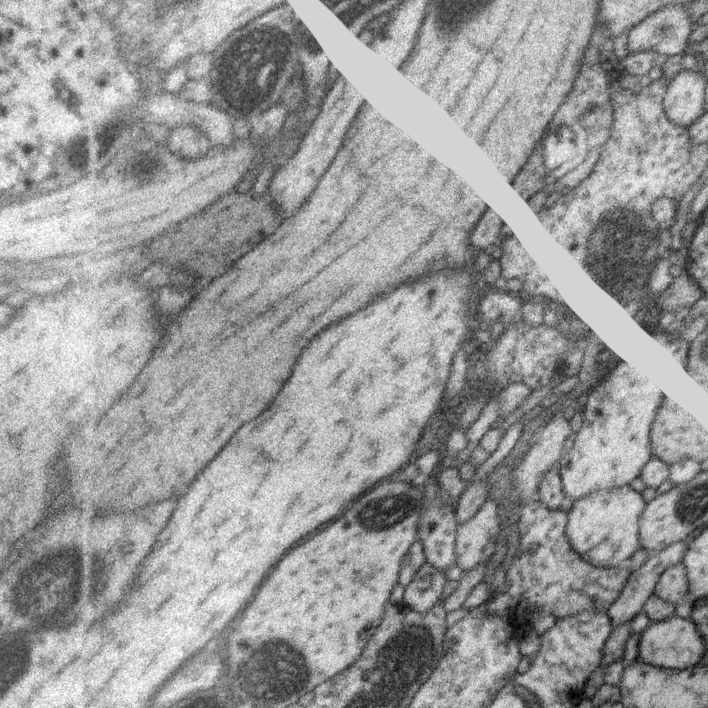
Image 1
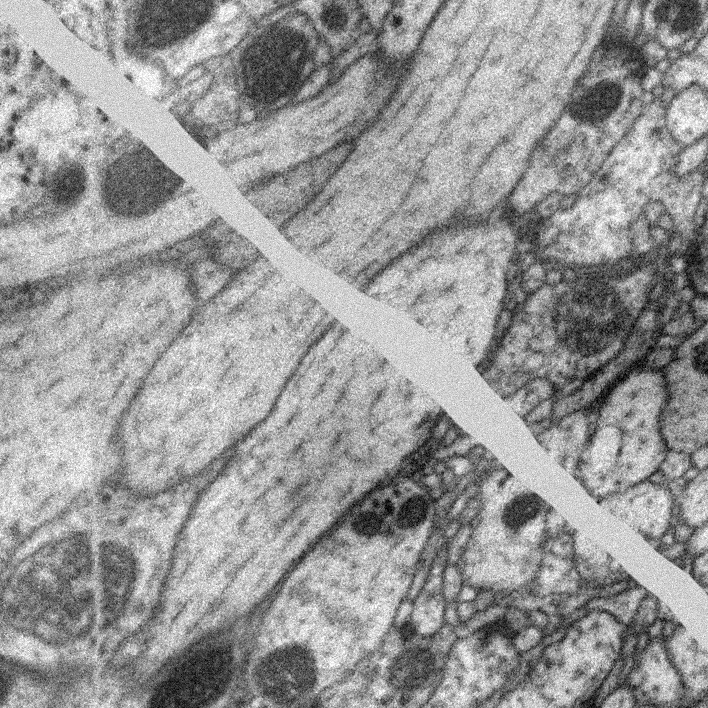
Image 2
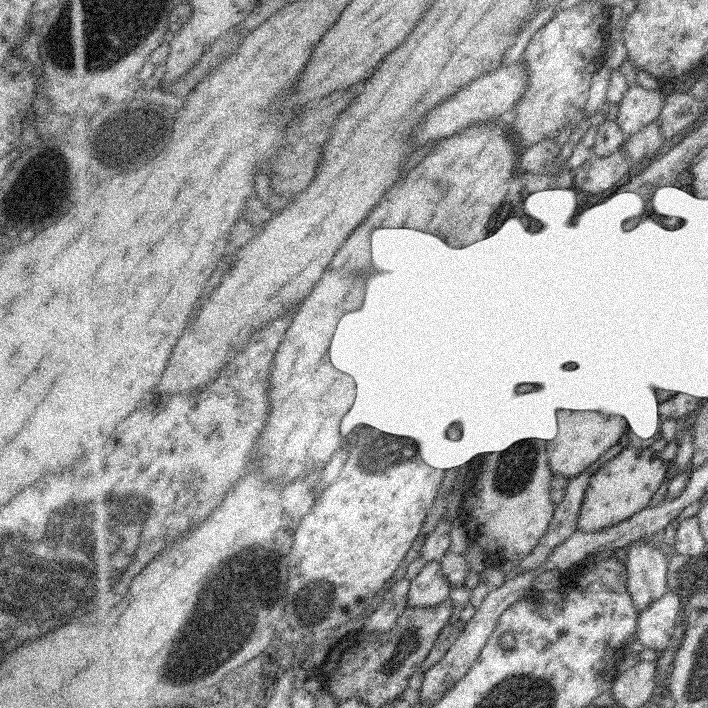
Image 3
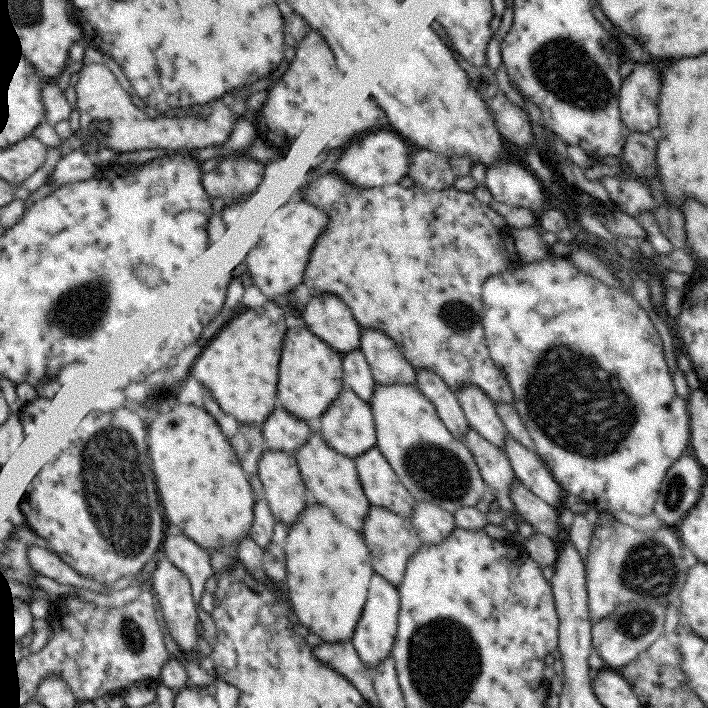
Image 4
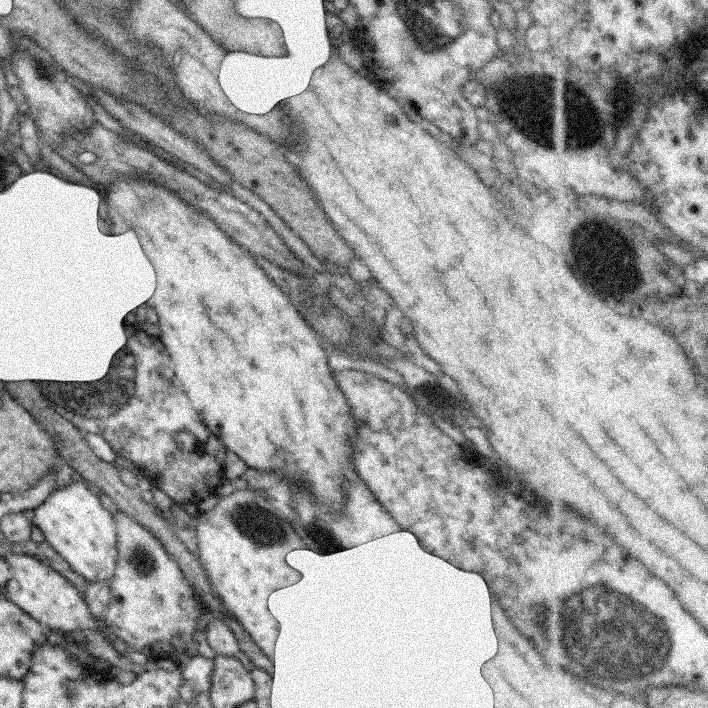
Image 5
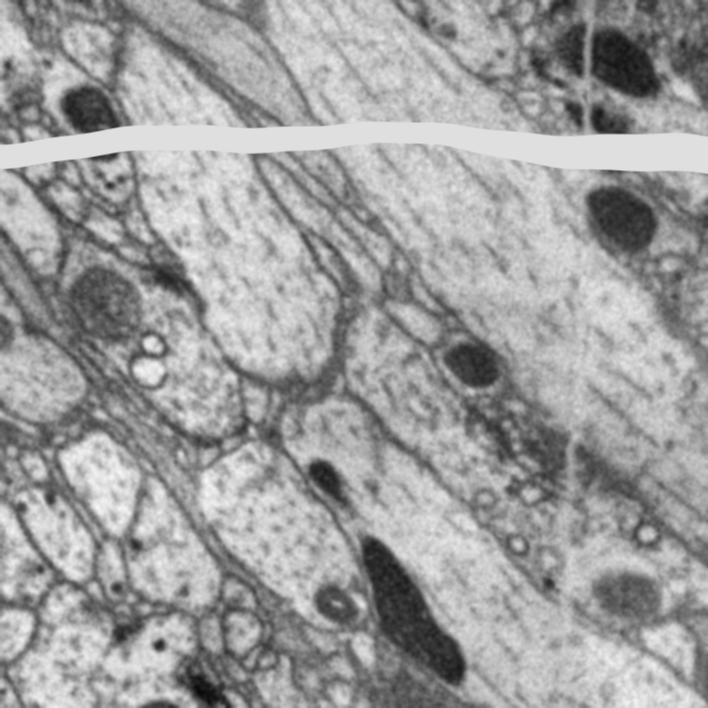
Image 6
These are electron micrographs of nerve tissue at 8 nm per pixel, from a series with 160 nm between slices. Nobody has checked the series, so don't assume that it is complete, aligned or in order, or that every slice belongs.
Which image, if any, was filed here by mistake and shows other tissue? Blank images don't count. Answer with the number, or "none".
4

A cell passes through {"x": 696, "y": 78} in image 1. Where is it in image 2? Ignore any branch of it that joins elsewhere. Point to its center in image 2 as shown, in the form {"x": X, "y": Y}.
{"x": 690, "y": 115}

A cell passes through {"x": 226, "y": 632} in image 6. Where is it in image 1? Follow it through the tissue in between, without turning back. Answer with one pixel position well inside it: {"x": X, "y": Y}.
{"x": 426, "y": 589}

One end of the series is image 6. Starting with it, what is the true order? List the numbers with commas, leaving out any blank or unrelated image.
6, 5, 3, 2, 1

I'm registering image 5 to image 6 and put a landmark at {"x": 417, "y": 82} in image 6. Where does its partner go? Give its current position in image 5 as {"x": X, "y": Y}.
{"x": 389, "y": 149}

